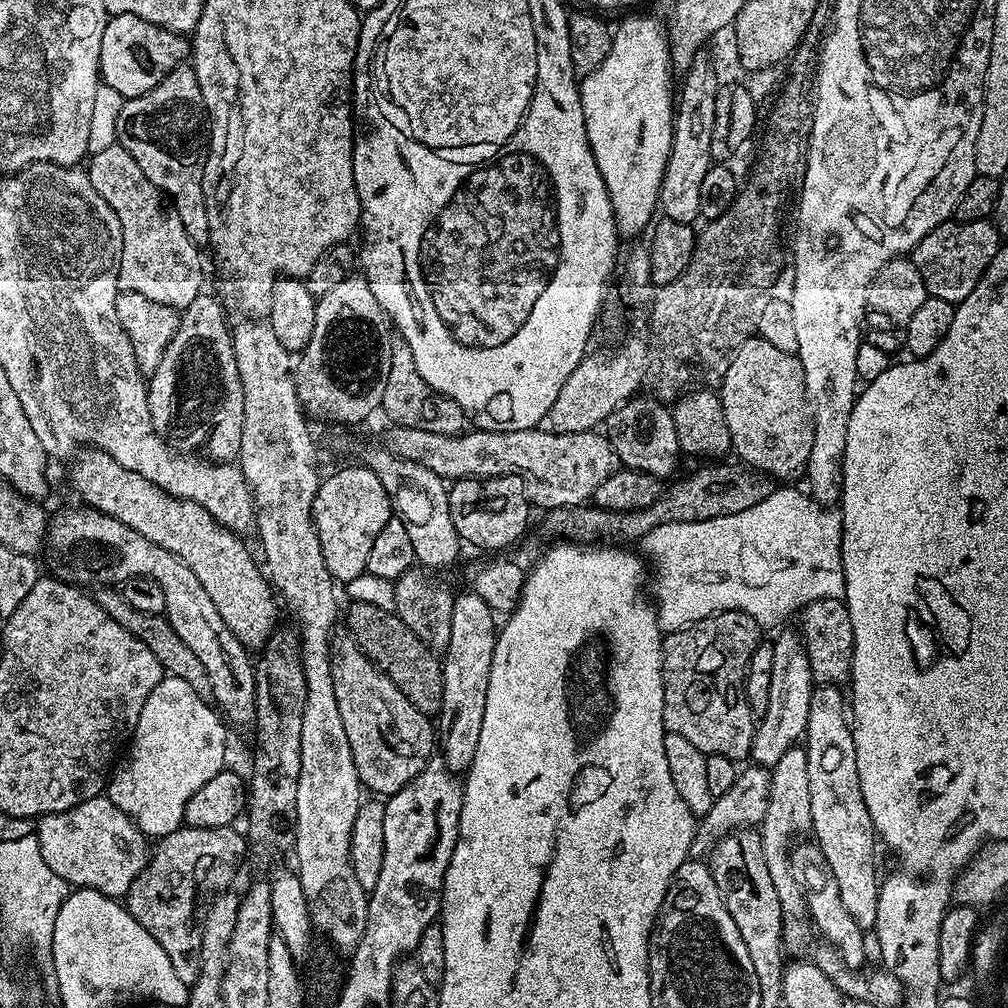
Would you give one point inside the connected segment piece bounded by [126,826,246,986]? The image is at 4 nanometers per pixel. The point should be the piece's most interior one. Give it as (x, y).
(163, 898)

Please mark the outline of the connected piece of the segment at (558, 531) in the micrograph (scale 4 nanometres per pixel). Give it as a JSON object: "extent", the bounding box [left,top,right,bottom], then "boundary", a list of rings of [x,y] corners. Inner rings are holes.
{"extent":[543,462,774,546],"boundary":[[[716,462],[713,468],[700,468],[693,476],[688,476],[685,480],[680,480],[672,488],[672,493],[661,494],[650,506],[642,510],[630,510],[629,512],[607,512],[595,506],[577,506],[574,508],[554,508],[543,513],[544,532],[552,542],[571,542],[581,546],[587,545],[595,536],[609,536],[609,541],[619,542],[624,546],[632,546],[632,543],[643,541],[654,526],[666,526],[666,522],[702,522],[710,518],[722,518],[726,514],[738,514],[738,510],[750,510],[750,506],[758,506],[762,498],[766,498],[774,491],[774,481],[765,472],[760,472],[756,468],[749,468],[746,464],[733,462]]]}

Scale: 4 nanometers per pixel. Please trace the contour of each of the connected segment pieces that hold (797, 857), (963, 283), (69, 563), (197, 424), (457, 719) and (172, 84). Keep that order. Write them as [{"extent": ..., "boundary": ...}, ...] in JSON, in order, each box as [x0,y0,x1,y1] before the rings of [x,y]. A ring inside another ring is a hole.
[{"extent":[790,842,868,969],"boundary":[[[814,842],[803,843],[797,843],[793,847],[790,866],[794,878],[798,878],[804,891],[808,915],[812,917],[815,931],[824,935],[821,936],[823,943],[830,945],[848,968],[863,969],[864,959],[868,956],[868,948],[864,945],[865,929],[860,928],[858,922],[854,922],[853,916],[846,911],[846,905],[838,891],[838,882],[834,879],[834,874],[830,874],[830,866],[822,850]]]},{"extent":[910,218,1001,305],"boundary":[[[953,218],[930,230],[930,234],[926,234],[926,238],[912,249],[910,259],[918,274],[922,274],[929,296],[957,305],[967,298],[974,286],[978,286],[986,266],[990,266],[998,254],[1001,243],[1000,231],[991,219],[966,222]]]},{"extent":[46,506,256,728],"boundary":[[[87,506],[68,508],[65,512],[53,515],[48,521],[46,552],[52,557],[48,568],[53,577],[65,584],[77,586],[123,586],[135,576],[145,576],[162,586],[166,598],[163,615],[168,617],[170,626],[195,656],[206,666],[206,674],[212,687],[211,699],[229,725],[237,724],[244,728],[256,719],[256,669],[249,649],[222,622],[214,602],[206,595],[202,582],[194,575],[194,570],[186,566],[172,552],[162,550],[150,538],[142,538],[138,530],[130,530],[122,522],[110,518]]]},{"extent":[148,294,246,462],"boundary":[[[201,294],[180,312],[178,330],[170,346],[166,346],[166,354],[162,354],[158,370],[154,370],[148,380],[148,405],[152,411],[153,430],[171,441],[177,449],[196,450],[192,448],[208,440],[207,459],[213,462],[232,462],[239,457],[242,446],[242,418],[246,414],[246,402],[232,345],[233,329],[230,324],[228,326],[229,313],[217,297],[216,300],[208,294]]]},{"extent":[438,590,498,774],"boundary":[[[470,590],[457,595],[452,605],[454,619],[450,622],[450,646],[442,653],[444,685],[438,717],[438,752],[450,771],[464,774],[474,762],[474,750],[478,750],[478,738],[482,734],[482,714],[486,714],[486,686],[490,686],[490,662],[494,658],[498,616]]]},{"extent":[116,62,210,246],"boundary":[[[185,62],[170,70],[170,74],[154,90],[142,94],[133,100],[124,100],[120,105],[116,138],[121,148],[142,166],[142,174],[154,182],[158,191],[170,198],[178,218],[182,218],[182,226],[186,234],[190,234],[190,242],[197,246],[208,244],[210,238],[210,214],[206,210],[206,198],[202,190],[204,177],[204,163],[208,157],[208,142],[210,139],[210,125],[208,111],[202,102],[202,90],[198,90],[198,78],[194,74],[191,63]]]}]

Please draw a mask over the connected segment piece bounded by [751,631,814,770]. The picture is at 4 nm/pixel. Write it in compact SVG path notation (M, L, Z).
M795 631L784 632L771 641L774 650L774 666L770 666L770 694L766 710L759 717L752 743L751 759L763 768L772 769L786 754L786 750L797 747L796 740L806 733L806 722L810 714L810 694L814 687L810 658L804 650L804 642Z

